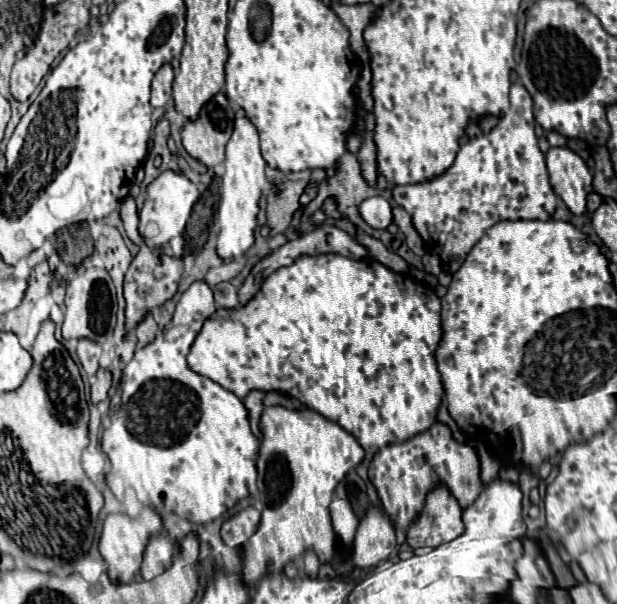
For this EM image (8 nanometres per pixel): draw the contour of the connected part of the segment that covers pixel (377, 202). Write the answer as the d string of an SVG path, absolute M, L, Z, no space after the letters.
M376 195L360 203L360 215L372 229L386 229L392 223L392 205Z

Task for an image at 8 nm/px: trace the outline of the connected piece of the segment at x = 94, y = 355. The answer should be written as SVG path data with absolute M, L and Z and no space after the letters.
M78 341L78 359L88 375L94 375L98 371L100 353L102 349L94 341Z

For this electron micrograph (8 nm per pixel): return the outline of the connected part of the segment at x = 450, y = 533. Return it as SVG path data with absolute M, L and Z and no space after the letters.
M436 485L428 491L424 509L416 517L416 521L406 529L406 543L416 547L438 547L440 543L448 543L462 535L464 523L460 517L462 509L452 497L446 485Z

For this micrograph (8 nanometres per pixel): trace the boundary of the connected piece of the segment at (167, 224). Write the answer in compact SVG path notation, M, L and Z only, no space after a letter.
M164 171L160 173L148 187L146 187L146 201L140 209L140 225L138 231L148 247L162 247L172 237L180 235L186 227L186 221L192 213L194 203L198 201L200 191L198 187L184 175L176 171Z

